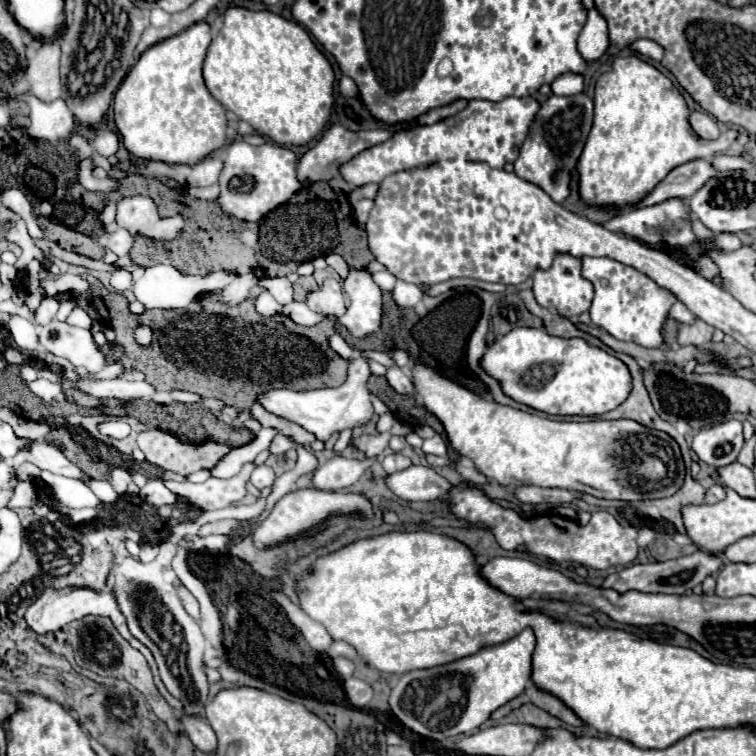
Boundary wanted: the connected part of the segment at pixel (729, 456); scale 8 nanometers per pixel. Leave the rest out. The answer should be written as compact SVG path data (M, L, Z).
M729 420L711 428L703 428L693 436L693 450L699 460L713 468L727 466L737 460L743 448L743 426L739 420Z

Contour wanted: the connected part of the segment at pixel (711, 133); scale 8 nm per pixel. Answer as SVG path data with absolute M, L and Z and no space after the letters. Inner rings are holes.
M691 112L691 128L705 140L717 140L719 138L719 128L717 128L717 120L713 116L709 116L707 112Z

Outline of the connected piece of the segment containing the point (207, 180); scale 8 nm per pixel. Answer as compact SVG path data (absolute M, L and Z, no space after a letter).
M209 156L193 164L193 172L187 176L187 184L189 186L211 186L217 182L221 168L223 168L223 162L219 158Z

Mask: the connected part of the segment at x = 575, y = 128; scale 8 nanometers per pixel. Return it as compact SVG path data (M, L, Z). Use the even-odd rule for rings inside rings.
M587 94L577 96L551 96L543 102L531 132L521 148L519 158L513 162L513 172L539 186L553 202L563 204L571 194L571 172L577 166L577 160L583 152L587 134L593 124L593 100ZM541 116L541 118L539 118Z

